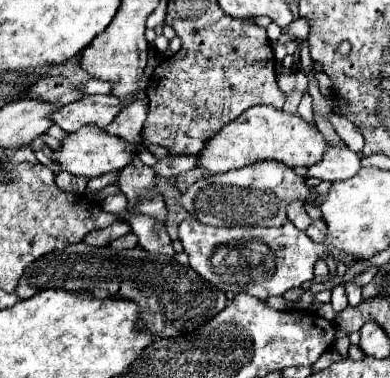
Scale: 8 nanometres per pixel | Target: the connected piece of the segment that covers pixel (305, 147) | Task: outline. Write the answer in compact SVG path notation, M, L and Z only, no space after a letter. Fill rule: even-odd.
M255 105L205 143L203 151L197 155L197 165L207 169L209 175L227 173L265 159L275 159L289 167L309 167L321 159L321 151L325 151L327 145L329 143L323 139L319 129L309 127L309 123L305 123L299 115L277 111L269 105Z

